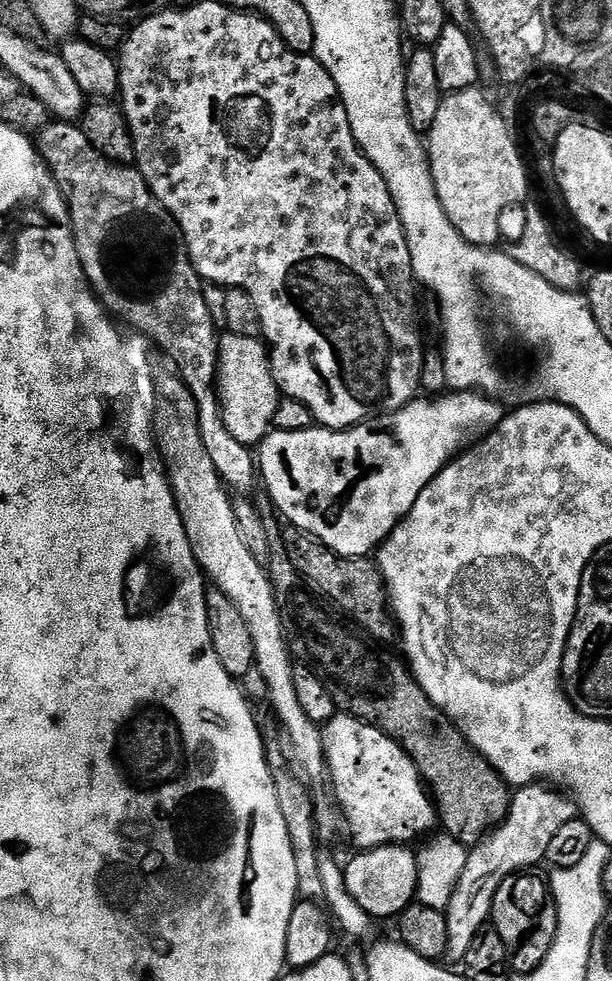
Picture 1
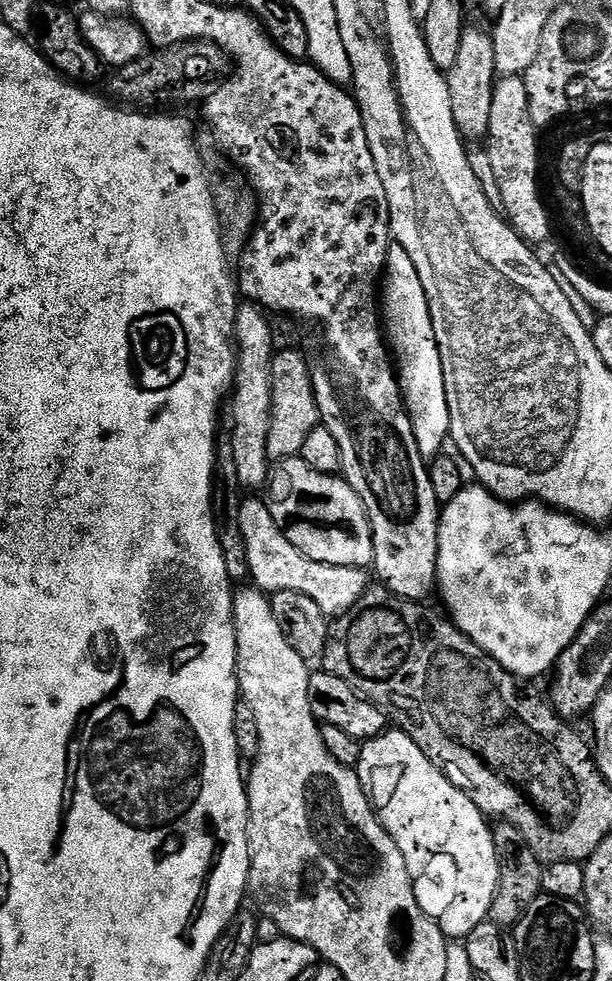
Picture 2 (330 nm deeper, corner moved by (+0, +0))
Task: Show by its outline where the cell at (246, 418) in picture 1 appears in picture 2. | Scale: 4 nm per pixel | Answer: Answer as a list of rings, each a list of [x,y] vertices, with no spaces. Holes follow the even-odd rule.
[[[288,348],[285,352],[277,351],[272,360],[272,417],[270,418],[270,438],[266,442],[269,461],[277,462],[299,457],[303,443],[310,435],[310,430],[321,427],[320,407],[316,401],[316,391],[312,385],[312,369],[307,355]]]

